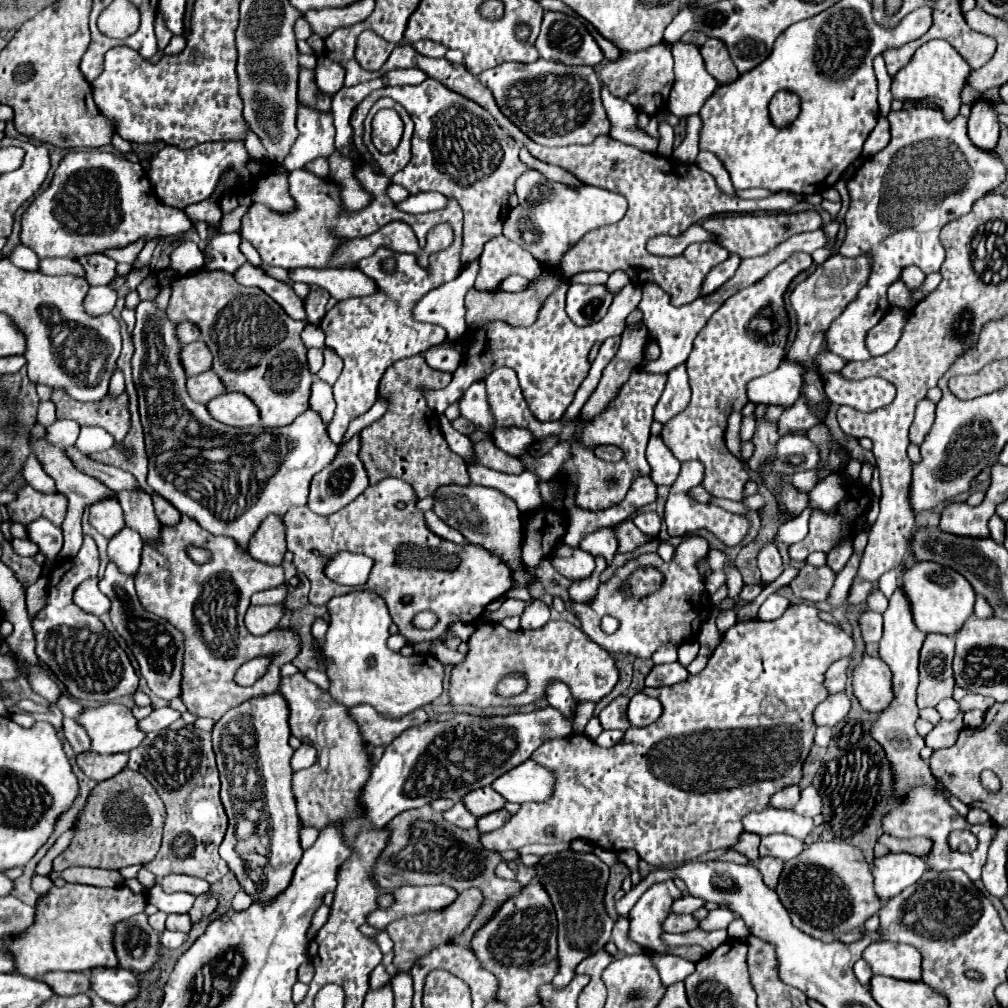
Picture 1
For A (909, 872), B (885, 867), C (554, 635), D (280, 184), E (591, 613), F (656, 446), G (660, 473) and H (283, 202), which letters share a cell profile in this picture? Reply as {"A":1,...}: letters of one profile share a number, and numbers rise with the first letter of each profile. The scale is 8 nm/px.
{"A":1,"B":1,"C":2,"D":3,"E":4,"F":5,"G":5,"H":3}

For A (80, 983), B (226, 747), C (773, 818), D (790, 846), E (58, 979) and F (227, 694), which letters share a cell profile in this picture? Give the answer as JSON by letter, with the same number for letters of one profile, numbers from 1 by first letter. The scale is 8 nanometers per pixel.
{"A":1,"B":2,"C":3,"D":4,"E":1,"F":5}

